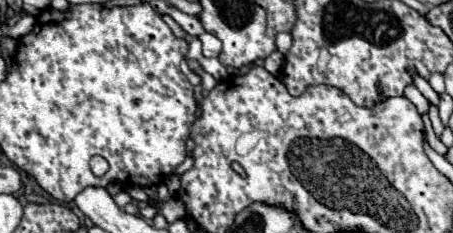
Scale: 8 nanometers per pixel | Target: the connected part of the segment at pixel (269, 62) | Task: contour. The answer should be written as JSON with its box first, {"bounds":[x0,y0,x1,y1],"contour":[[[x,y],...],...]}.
{"bounds":[263,51,285,75],"contour":[[[275,51],[275,53],[271,53],[271,55],[265,59],[265,65],[263,65],[263,67],[265,67],[271,75],[279,75],[279,73],[281,73],[281,67],[283,67],[283,61],[285,61],[283,53]]]}

